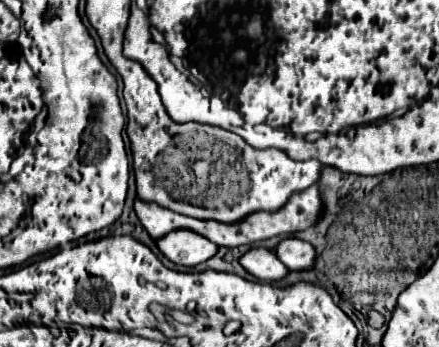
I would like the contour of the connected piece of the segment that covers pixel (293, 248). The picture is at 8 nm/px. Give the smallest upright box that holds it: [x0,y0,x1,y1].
[275,238,315,270]

